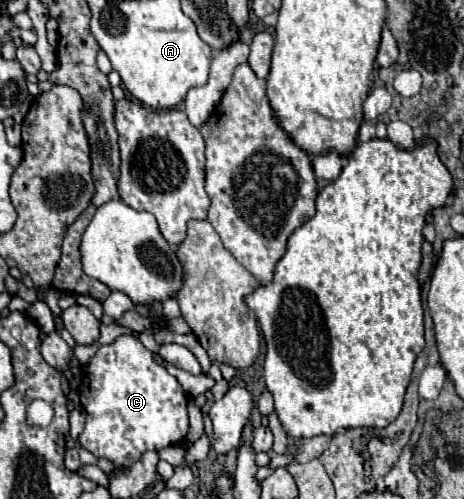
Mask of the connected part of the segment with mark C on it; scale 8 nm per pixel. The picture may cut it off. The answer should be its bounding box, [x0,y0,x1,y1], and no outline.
[80,335,188,465]

